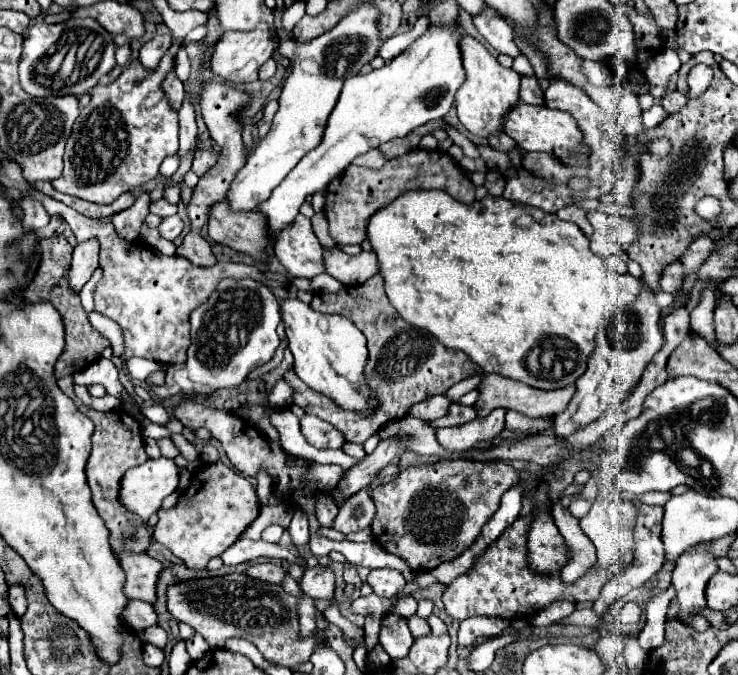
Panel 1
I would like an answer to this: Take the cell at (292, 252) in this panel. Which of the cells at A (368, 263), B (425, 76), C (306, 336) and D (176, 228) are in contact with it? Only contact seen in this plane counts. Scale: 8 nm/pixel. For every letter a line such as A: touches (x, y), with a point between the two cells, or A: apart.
A: touches (322, 259)
B: touches (285, 227)
C: apart
D: apart

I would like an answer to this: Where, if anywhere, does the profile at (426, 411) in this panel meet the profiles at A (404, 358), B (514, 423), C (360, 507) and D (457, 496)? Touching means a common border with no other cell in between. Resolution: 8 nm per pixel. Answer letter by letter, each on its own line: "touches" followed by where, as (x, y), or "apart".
A: touches (421, 401)
B: apart
C: apart
D: apart

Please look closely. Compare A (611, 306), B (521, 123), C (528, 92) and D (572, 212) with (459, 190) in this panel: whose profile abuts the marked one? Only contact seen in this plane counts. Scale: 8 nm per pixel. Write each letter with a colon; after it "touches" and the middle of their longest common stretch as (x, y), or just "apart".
A: touches (416, 189)
B: apart
C: apart
D: apart

